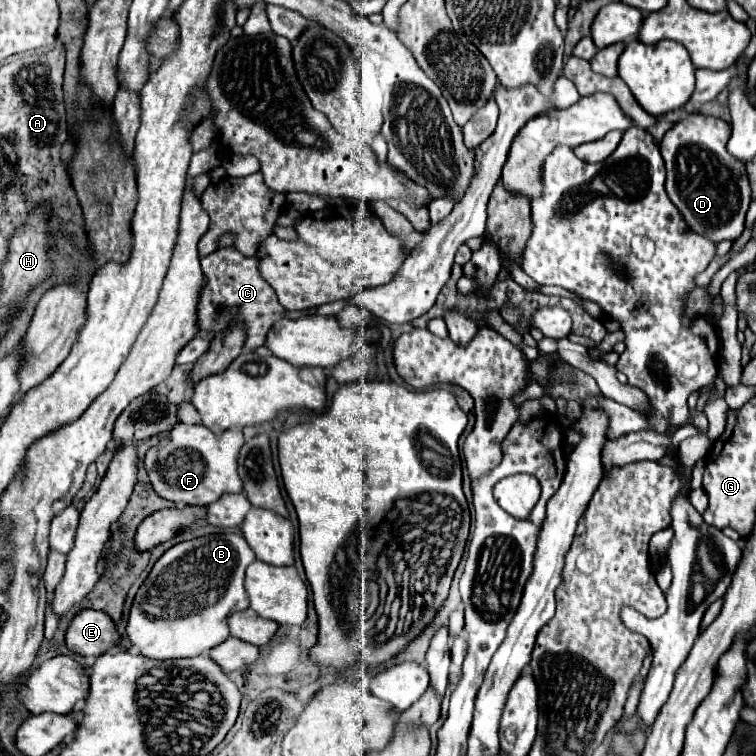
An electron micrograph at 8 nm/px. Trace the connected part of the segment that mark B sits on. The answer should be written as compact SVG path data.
M224 532L210 534L202 538L194 538L188 542L180 542L166 550L148 578L142 582L140 590L134 596L126 634L132 644L130 652L146 656L150 660L178 660L178 658L194 658L210 648L218 646L230 636L228 616L248 608L248 596L244 590L244 572L256 560L252 548L246 544L242 534Z

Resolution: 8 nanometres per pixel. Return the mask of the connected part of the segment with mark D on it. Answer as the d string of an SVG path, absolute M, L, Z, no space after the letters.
M692 114L674 124L660 142L660 152L666 162L666 192L670 200L694 234L706 236L714 242L734 242L742 234L744 218L752 200L746 166L730 156L726 150L728 140L728 122L714 116Z

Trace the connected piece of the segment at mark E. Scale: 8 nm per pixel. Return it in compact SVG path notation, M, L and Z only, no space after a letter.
M80 610L68 624L64 642L68 650L80 656L100 656L112 646L118 646L118 632L110 616L98 610Z

